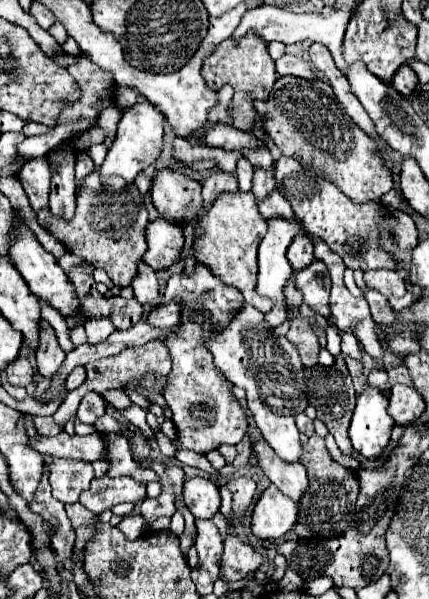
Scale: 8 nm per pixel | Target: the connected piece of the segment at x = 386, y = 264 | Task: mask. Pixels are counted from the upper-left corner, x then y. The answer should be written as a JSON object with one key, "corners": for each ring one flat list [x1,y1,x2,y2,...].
{"corners":[[281,156,275,162,277,190,289,200,295,218,299,218,303,232,311,240,323,240,335,254,339,254,347,268,369,270,369,268,395,268,397,262,383,250,379,250,377,228,385,226,385,218,377,214,379,204,359,204,355,206,335,184,319,178,311,170,303,168,293,158]]}

